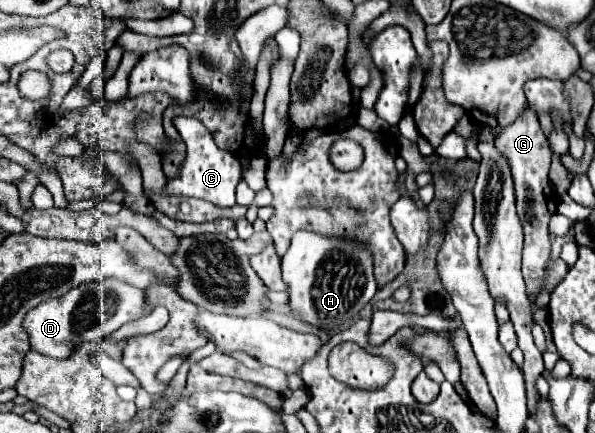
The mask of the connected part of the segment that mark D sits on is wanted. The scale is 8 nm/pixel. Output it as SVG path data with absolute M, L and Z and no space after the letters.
M109 278L105 282L83 284L79 288L73 288L61 298L41 302L37 308L27 312L23 326L25 326L25 332L29 334L31 350L49 358L63 360L73 354L77 344L95 342L95 340L111 336L123 324L135 320L143 308L145 308L143 290Z

